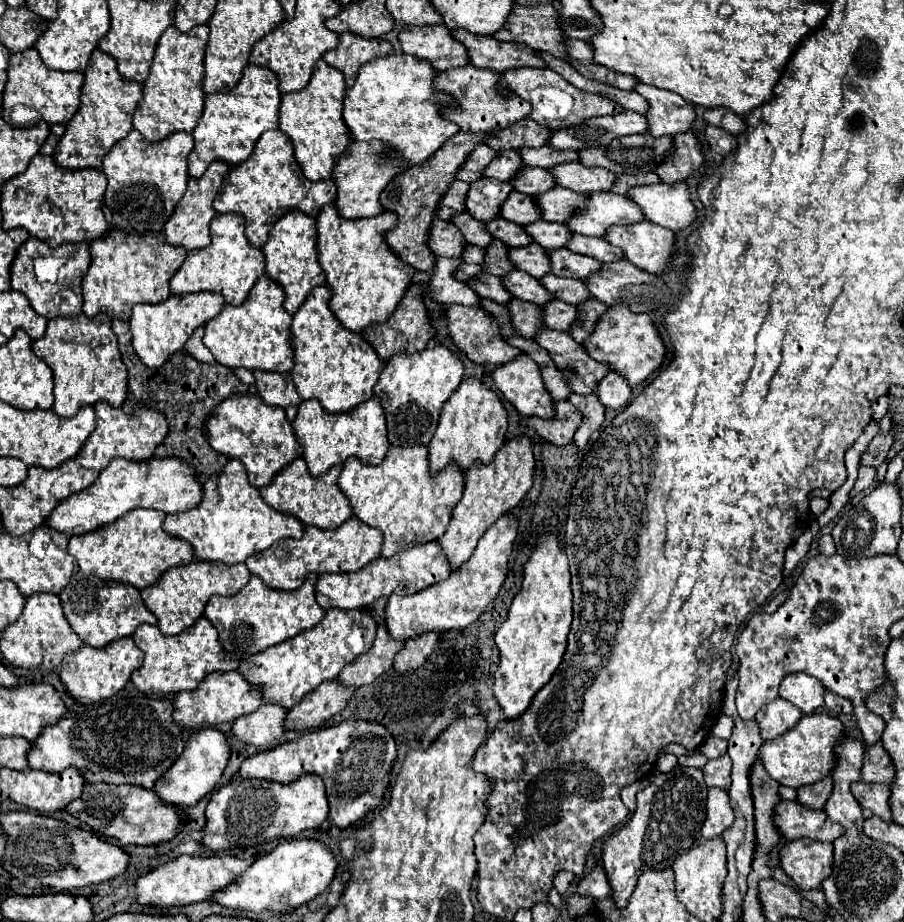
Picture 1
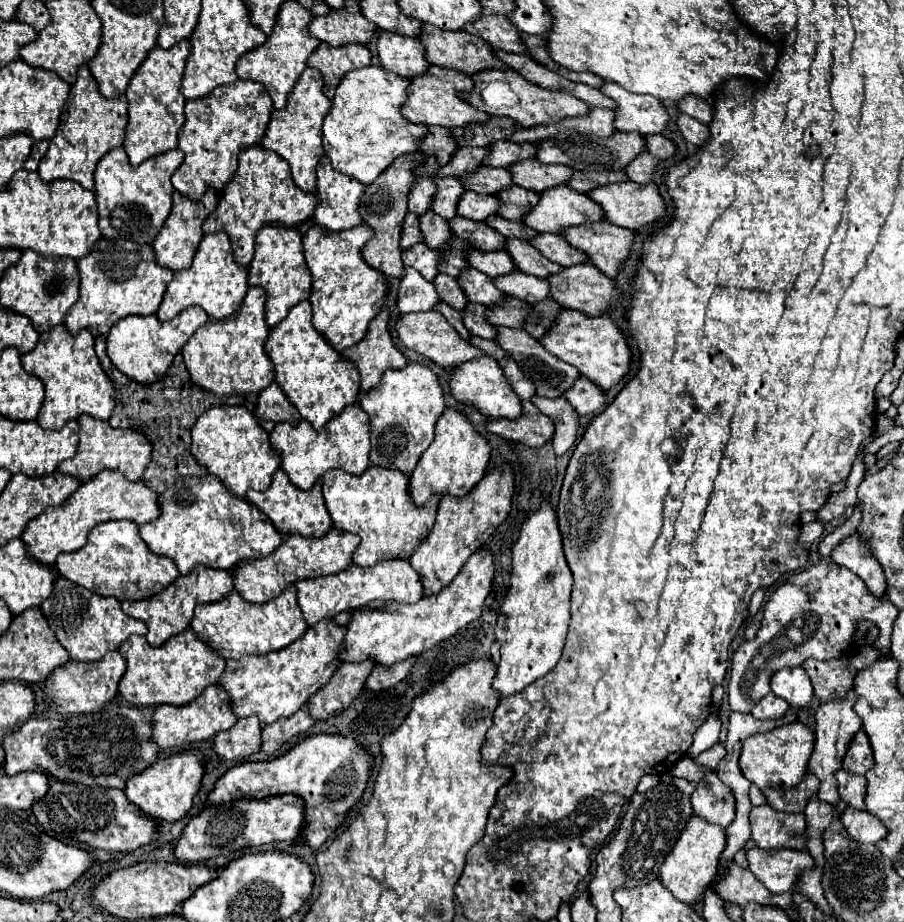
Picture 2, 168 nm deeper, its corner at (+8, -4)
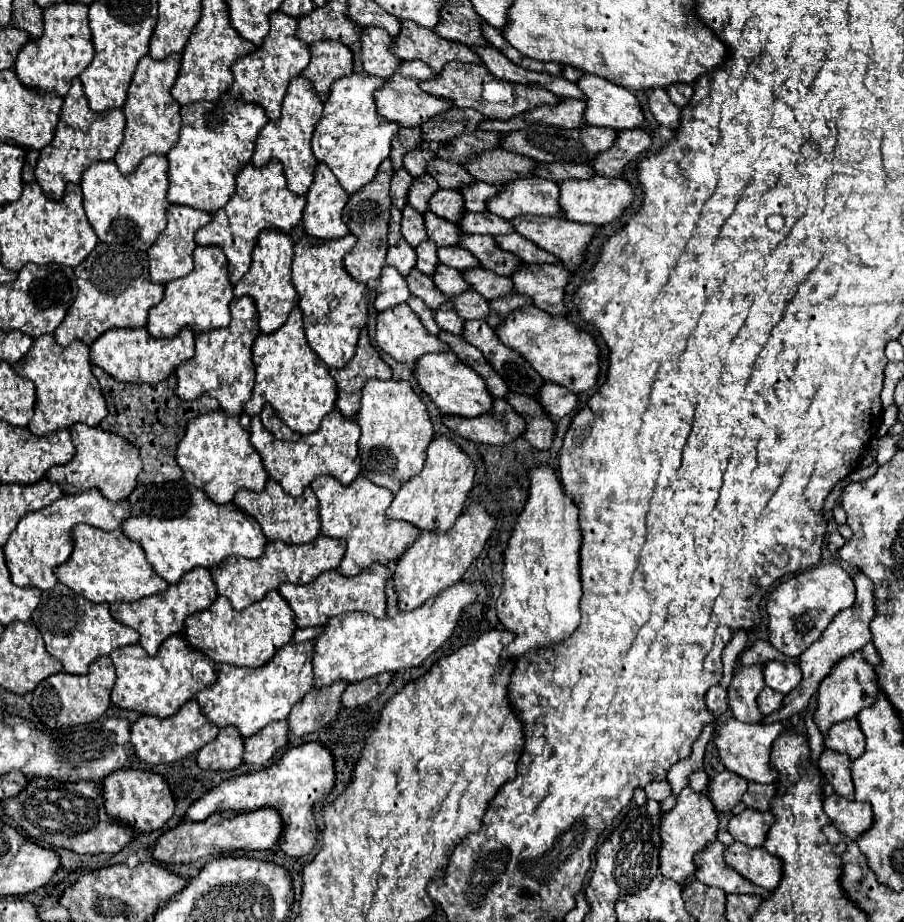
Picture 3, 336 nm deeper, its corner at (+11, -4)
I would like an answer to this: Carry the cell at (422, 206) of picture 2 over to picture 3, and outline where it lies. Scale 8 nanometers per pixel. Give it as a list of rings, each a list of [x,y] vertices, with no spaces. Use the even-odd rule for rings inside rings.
[[[397,170],[391,182],[391,202],[395,204],[395,208],[403,210],[407,204],[407,192],[409,186],[413,184],[413,176],[407,170]]]

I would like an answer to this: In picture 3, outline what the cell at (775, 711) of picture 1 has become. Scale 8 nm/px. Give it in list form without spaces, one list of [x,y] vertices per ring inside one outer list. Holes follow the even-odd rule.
[[[765,686],[765,688],[761,690],[759,698],[757,698],[757,702],[759,702],[759,710],[761,710],[765,716],[769,716],[771,712],[779,710],[781,700],[783,700],[783,696],[781,696],[781,694],[777,694],[775,690],[771,690],[769,686]]]

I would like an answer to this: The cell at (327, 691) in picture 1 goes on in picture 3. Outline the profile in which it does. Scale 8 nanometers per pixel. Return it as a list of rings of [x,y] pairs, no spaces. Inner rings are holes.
[[[279,720],[279,722],[265,726],[257,734],[249,736],[245,740],[243,762],[253,764],[253,766],[267,766],[269,760],[273,758],[273,754],[289,744],[287,734],[289,734],[289,722]]]

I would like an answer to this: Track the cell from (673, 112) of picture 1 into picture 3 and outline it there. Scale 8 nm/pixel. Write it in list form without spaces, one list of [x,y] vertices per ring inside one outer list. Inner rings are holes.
[[[585,74],[577,86],[587,96],[587,124],[607,126],[613,130],[629,130],[643,124],[645,116],[633,92],[591,74]]]

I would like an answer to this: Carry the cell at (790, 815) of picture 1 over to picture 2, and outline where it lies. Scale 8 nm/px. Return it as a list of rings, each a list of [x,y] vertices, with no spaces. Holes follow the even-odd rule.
[[[756,806],[750,810],[752,840],[762,850],[774,848],[806,848],[806,820],[804,814],[776,812],[770,806]]]

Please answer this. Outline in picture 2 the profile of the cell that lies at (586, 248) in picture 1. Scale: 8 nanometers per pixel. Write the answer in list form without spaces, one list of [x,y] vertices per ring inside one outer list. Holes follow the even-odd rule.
[[[538,234],[536,238],[530,238],[528,244],[534,246],[536,250],[540,250],[548,260],[560,264],[562,268],[588,262],[588,256],[584,256],[580,250],[574,250],[572,246],[568,246],[568,242],[564,242],[564,238],[560,234]]]

